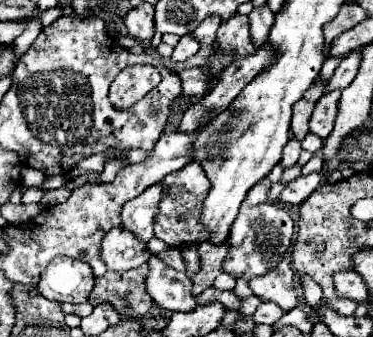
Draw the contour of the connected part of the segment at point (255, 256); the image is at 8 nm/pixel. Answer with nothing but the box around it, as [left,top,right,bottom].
[223,180,293,280]

